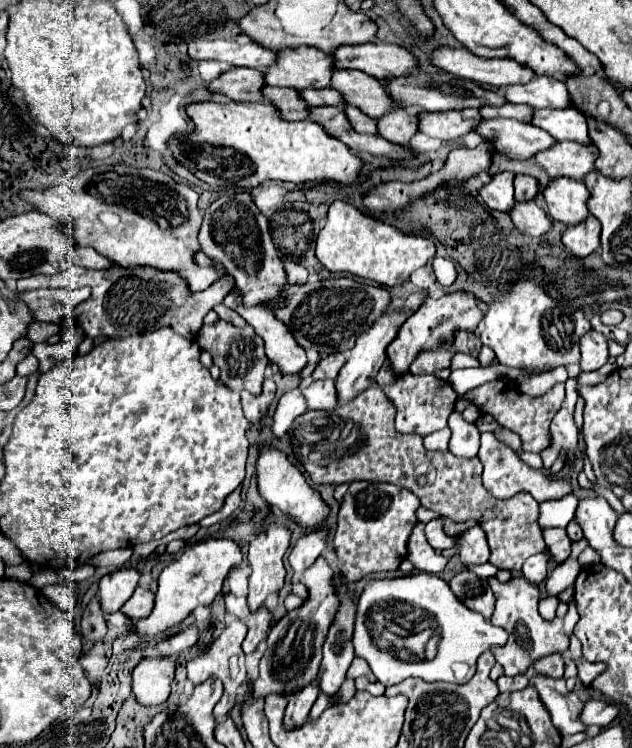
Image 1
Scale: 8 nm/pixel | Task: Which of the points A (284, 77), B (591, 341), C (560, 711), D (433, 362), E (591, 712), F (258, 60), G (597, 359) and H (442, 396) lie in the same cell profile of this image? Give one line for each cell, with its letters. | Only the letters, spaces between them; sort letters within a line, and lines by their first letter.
A
B G
C
D
E
F
H

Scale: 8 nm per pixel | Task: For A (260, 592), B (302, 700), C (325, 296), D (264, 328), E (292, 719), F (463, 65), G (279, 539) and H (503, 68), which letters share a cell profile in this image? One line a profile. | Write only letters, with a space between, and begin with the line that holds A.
A G
B E
C
D
F H

